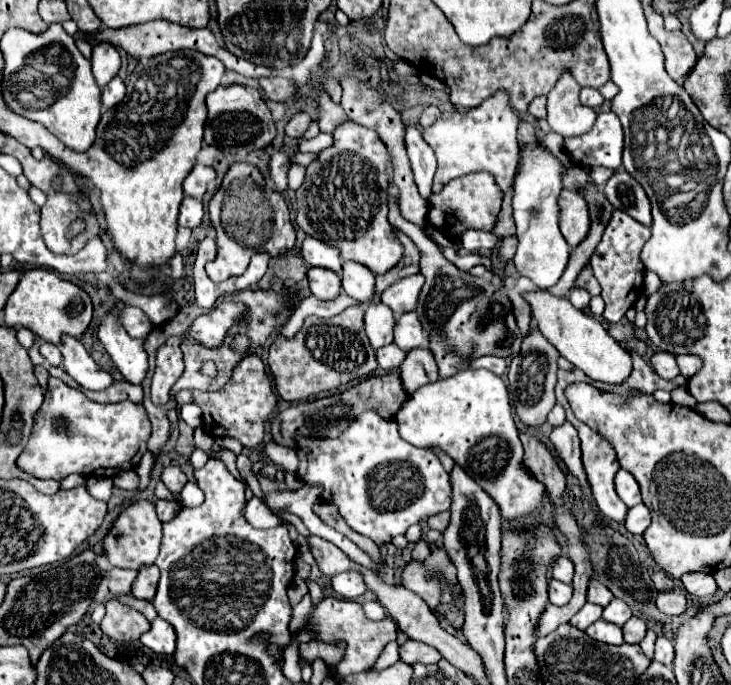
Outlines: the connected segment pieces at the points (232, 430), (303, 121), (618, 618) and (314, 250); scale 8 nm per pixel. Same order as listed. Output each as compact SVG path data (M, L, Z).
M249 354L245 356L237 368L233 370L233 378L221 390L215 392L199 392L199 390L183 390L177 394L179 406L193 402L203 410L203 430L213 436L235 436L243 446L255 446L263 442L265 422L275 414L277 396L269 384L263 362Z
M295 114L295 116L287 122L285 132L287 132L289 138L301 138L303 132L309 128L309 124L311 124L311 116L309 116L309 114Z
M613 598L613 600L603 608L603 620L611 622L611 624L623 626L629 618L631 618L629 606L627 606L623 600L619 600L619 598Z
M313 236L305 238L301 254L303 254L305 262L311 264L311 266L329 268L329 270L333 270L337 274L341 274L341 270L343 270L341 252L337 248L331 248L331 244L327 244L323 240L315 240Z

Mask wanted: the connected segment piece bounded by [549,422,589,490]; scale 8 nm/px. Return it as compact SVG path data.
M565 422L563 426L553 428L549 440L551 440L559 460L565 464L565 468L577 478L579 486L583 490L587 490L589 484L587 484L587 476L585 476L585 470L581 464L581 450L579 450L579 438L577 438L575 428L569 422Z

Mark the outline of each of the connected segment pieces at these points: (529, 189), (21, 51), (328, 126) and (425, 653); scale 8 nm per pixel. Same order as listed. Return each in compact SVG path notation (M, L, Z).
M527 144L519 150L521 156L521 166L519 172L515 176L515 184L513 184L513 218L517 224L517 238L519 238L519 246L517 246L517 254L515 254L515 266L517 272L521 276L531 278L541 290L549 290L551 286L555 286L567 266L569 260L569 246L565 244L565 238L559 230L559 192L563 190L561 184L561 174L565 170L565 166L559 162L559 158L555 158L551 154L549 148L541 146L541 144Z
M51 24L41 36L21 28L9 28L3 34L1 50L5 56L3 98L17 114L41 122L65 146L85 152L95 140L95 128L101 118L101 88L97 86L91 62L77 50L73 36L61 24Z
M321 94L317 102L319 102L317 114L319 114L321 132L331 134L339 124L343 124L343 120L347 120L347 114L343 112L343 108L339 104L335 104L327 94Z
M407 640L401 648L399 648L399 656L405 664L415 664L415 662L423 662L423 664L435 664L441 656L435 648L423 644L423 642L415 642L415 640Z

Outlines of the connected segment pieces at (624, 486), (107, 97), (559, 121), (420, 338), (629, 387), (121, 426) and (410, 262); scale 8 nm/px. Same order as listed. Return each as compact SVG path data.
M619 470L617 476L615 476L615 488L617 488L617 494L619 498L631 508L631 506L637 506L641 502L641 492L639 492L639 484L637 480L633 478L631 472L627 470Z
M115 76L105 88L103 88L103 106L105 108L113 108L117 106L123 98L125 98L127 90L125 90L125 84L119 76Z
M563 70L555 88L549 92L547 102L547 122L553 132L563 138L581 136L589 132L595 124L595 110L587 108L579 100L581 86L575 82L571 72Z
M407 312L397 320L397 324L395 324L395 344L405 352L409 352L413 348L427 348L429 346L429 340L423 334L421 322L419 322L415 312Z
M631 352L631 360L633 360L633 370L629 380L625 380L623 384L610 385L608 392L612 392L625 398L632 398L638 394L653 394L655 390L667 390L671 392L673 388L679 386L687 386L687 378L685 376L677 376L675 380L663 380L659 378L653 368L649 366L649 362L645 362L645 358L637 352Z
M49 378L45 402L35 414L33 434L17 462L19 468L37 478L63 480L75 472L85 476L115 476L119 470L139 464L141 456L147 452L145 444L149 434L151 422L141 404L97 404L61 380Z
M397 232L397 238L401 240L401 244L405 246L405 254L401 258L401 262L387 274L377 276L377 292L383 292L387 286L391 286L393 282L413 276L419 272L419 260L421 260L421 252L417 250L417 246L413 244L413 240L409 236L405 236L403 232Z

